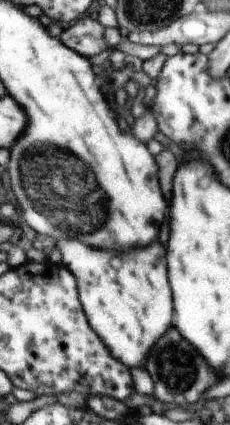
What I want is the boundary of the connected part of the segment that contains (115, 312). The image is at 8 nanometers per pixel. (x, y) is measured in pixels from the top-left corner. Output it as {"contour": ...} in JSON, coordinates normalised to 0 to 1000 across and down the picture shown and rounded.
{"contour":[[[317,560],[252,565],[243,584],[270,598],[270,624],[348,654],[343,708],[383,729],[391,767],[435,786],[496,842],[557,861],[622,864],[661,812],[752,762],[722,584],[678,565],[609,588],[522,598],[391,584]]]}

